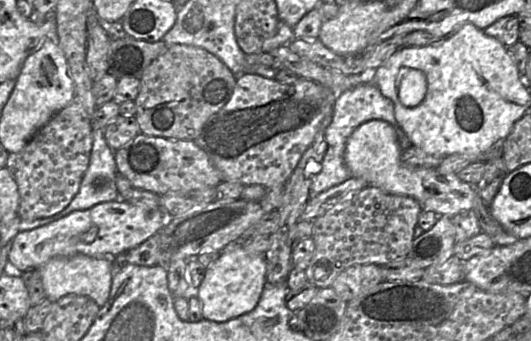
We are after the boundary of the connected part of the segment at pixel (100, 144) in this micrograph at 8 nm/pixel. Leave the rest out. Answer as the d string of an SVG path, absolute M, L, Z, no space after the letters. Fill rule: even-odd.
M100 128L93 129L93 145L90 157L89 167L83 177L79 192L73 198L71 203L60 213L53 216L35 219L32 221L21 220L19 231L32 230L49 223L52 223L60 218L63 218L74 211L87 210L100 203L116 201L120 198L120 194L116 187L116 177L119 174L115 161L115 151L112 150L106 142L104 130Z

